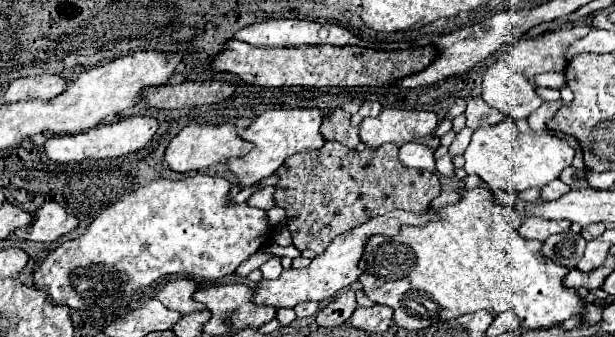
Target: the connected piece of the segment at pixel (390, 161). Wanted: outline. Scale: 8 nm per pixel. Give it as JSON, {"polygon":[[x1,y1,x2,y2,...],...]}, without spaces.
{"polygon":[[326,142,322,150,318,152,298,152,282,164,276,172,280,176,280,182,276,184,278,190,274,194,274,202,282,208,286,208,288,214,288,228,292,232,294,246,298,250,314,250,316,254,324,254,326,246,340,234,350,232,358,224,378,216,386,214,390,210,410,210,410,212,424,212,430,208,430,202,440,196,440,182,438,176,428,170,416,170,406,168,400,164,396,156,394,144,384,144,380,148,366,148,362,152,348,150,338,142]]}

